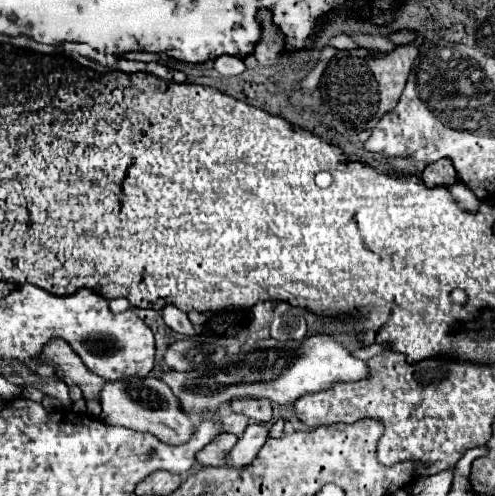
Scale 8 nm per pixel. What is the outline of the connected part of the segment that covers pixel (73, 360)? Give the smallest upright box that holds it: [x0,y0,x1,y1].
[43,340,105,400]

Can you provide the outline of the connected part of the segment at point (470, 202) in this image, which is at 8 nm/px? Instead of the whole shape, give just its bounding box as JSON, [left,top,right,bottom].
[449,182,479,212]

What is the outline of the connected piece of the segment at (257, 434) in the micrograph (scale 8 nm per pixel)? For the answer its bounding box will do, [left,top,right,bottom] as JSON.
[225,424,269,468]

